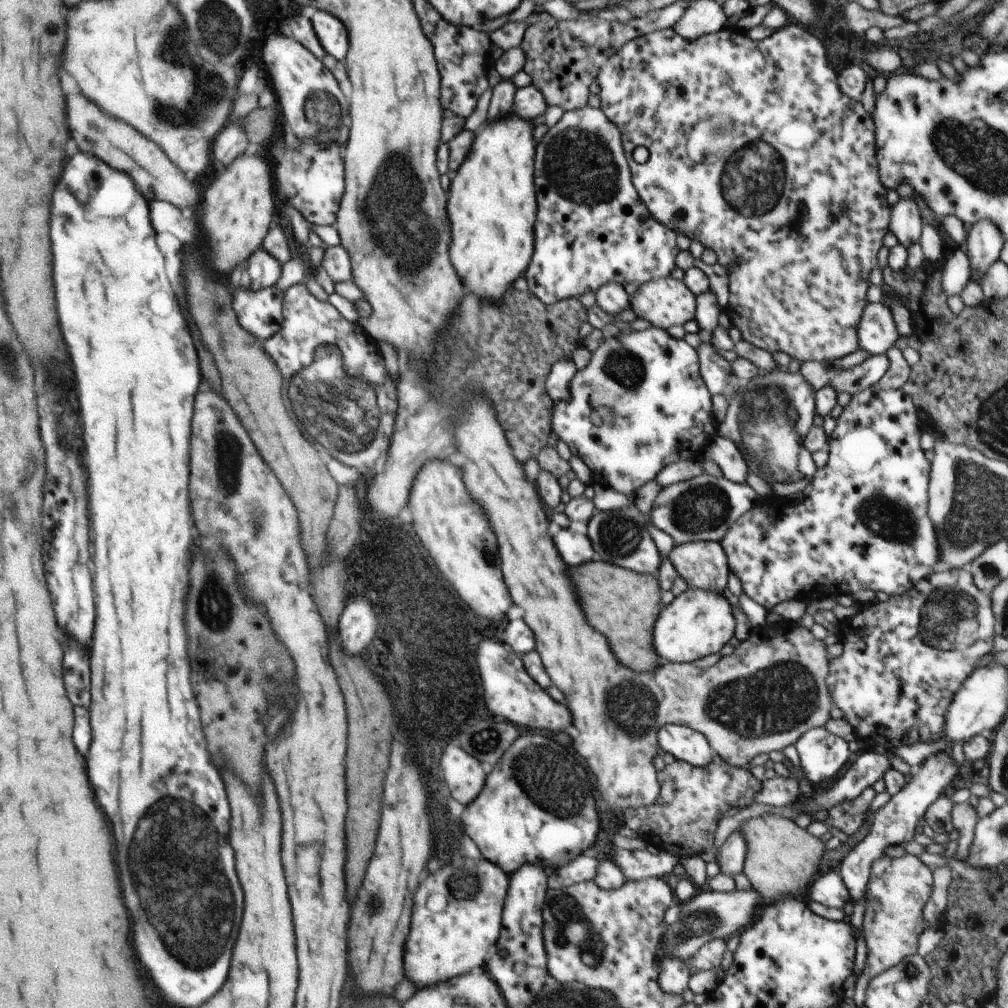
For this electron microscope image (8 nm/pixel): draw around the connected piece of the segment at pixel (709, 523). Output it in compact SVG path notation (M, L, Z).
M704 472L701 476L662 489L652 504L649 520L653 526L670 535L678 546L699 541L720 543L732 524L760 500L747 483L737 484L724 476L716 478Z

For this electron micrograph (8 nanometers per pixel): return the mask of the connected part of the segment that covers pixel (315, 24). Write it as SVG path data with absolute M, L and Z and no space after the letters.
M314 12L310 23L324 51L336 60L344 60L348 52L348 32L344 24L328 12Z

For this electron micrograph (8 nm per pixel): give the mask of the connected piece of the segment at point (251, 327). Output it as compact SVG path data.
M239 286L235 295L239 324L262 342L271 338L281 330L283 294L276 286L258 291Z

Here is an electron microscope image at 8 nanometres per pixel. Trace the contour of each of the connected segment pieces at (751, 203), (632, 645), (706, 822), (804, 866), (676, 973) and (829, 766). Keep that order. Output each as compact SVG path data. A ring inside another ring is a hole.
M794 20L775 30L771 36L762 41L749 40L744 31L735 27L725 27L719 32L706 34L693 40L681 38L673 29L665 29L637 37L624 44L601 66L597 77L600 85L598 96L602 102L601 110L620 130L622 147L632 173L634 187L641 202L648 208L649 214L667 228L686 235L691 241L700 242L705 249L711 249L717 255L717 264L728 269L730 298L724 313L730 318L731 325L742 333L742 339L745 342L768 352L770 355L774 352L784 352L800 363L817 361L837 364L842 357L859 349L857 327L864 308L869 304L866 295L871 286L869 275L873 269L879 267L877 255L883 247L883 238L889 232L892 208L887 202L888 190L879 180L875 158L873 119L864 110L860 101L853 100L840 92L841 89L837 84L838 69L832 68L827 56L826 48L818 40L818 36L814 36L810 30L802 28ZM712 132L724 132L724 144L728 144L728 148L732 148L732 152L734 152L728 158L730 162L716 160L716 156L712 156ZM756 140L762 140L760 141L760 149L748 148L748 144L756 144ZM636 146L644 146L650 150L650 158L645 164L637 164L634 161L633 150ZM775 156L780 159L782 156L782 160L784 160L786 184L784 184L783 178L777 176L777 173L773 174L767 170L775 169L773 164ZM732 179L737 185L747 186L748 194L752 197L749 198L750 200L742 200L742 196L739 198L736 195L735 188L732 187L734 186Z
M606 562L568 568L568 576L572 576L588 624L608 638L620 665L638 673L651 672L660 666L662 661L652 647L652 630L662 610L658 606L662 590L655 578Z
M715 758L708 767L699 768L676 760L657 772L660 793L654 804L622 812L626 827L660 852L682 859L698 855L715 842L717 825L729 808L744 808L754 803L762 783L751 774L750 767L732 767Z
M776 814L750 818L738 830L747 847L743 873L754 891L772 900L808 895L812 877L824 853L822 840L800 828L794 820Z
M673 957L660 959L657 979L659 988L666 995L682 995L689 988L690 972L683 961Z
M824 727L808 730L794 745L800 757L802 776L804 776L811 785L822 785L825 780L836 778L838 772L844 768L844 764L848 762L848 758L850 758L851 755L848 743L842 738L830 734Z

